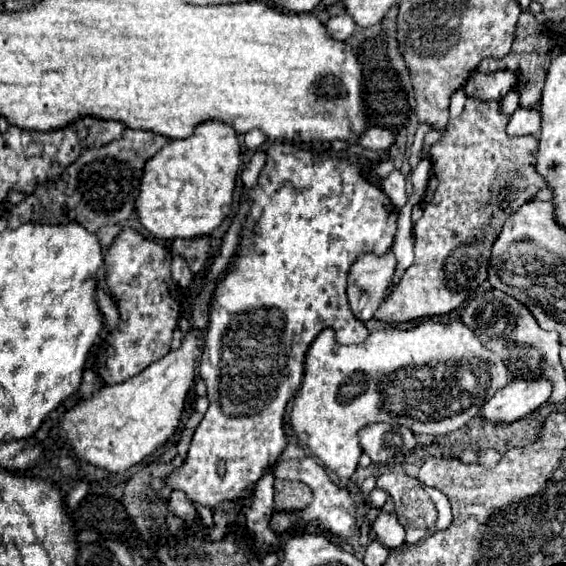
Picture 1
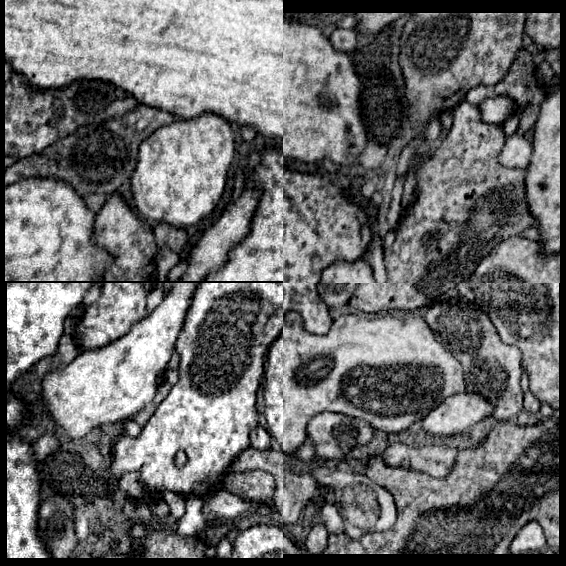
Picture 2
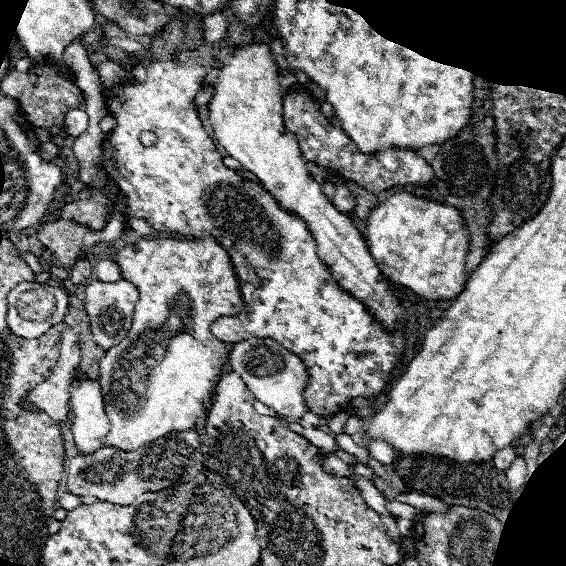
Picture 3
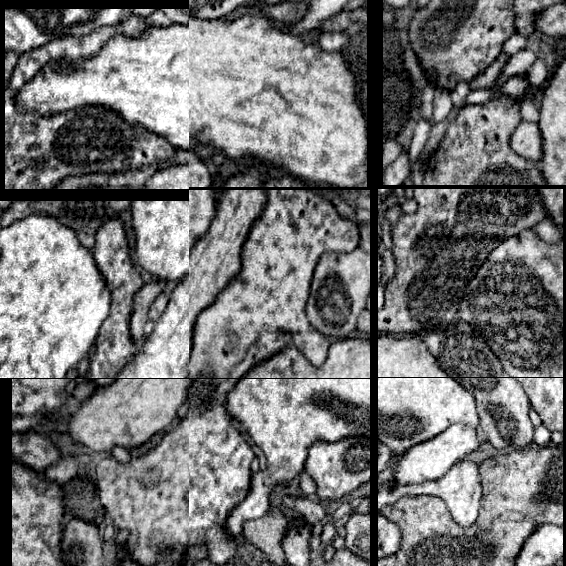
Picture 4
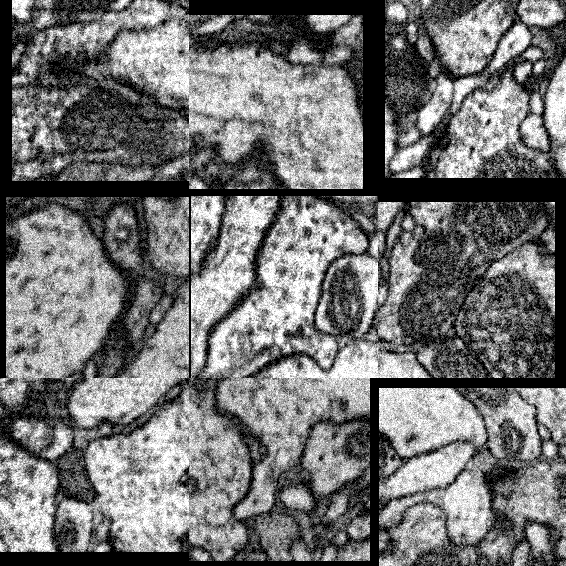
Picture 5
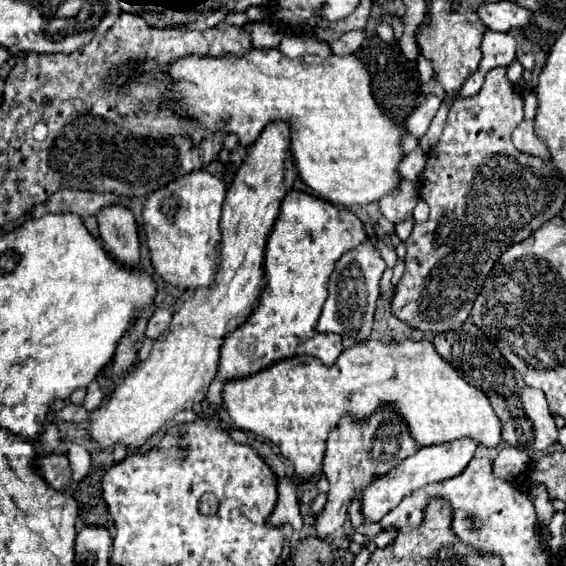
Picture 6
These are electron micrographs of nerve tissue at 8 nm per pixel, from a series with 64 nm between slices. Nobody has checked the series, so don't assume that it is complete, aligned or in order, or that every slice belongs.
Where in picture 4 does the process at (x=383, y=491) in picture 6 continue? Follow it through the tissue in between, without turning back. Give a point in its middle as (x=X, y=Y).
(x=431, y=460)

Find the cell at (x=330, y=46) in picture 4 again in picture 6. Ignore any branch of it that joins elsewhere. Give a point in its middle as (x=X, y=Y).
(x=353, y=41)

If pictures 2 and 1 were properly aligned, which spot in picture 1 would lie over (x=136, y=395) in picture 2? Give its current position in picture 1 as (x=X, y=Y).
(x=170, y=423)

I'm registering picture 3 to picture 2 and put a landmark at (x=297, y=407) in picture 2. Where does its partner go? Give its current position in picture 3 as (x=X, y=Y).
(x=151, y=278)

